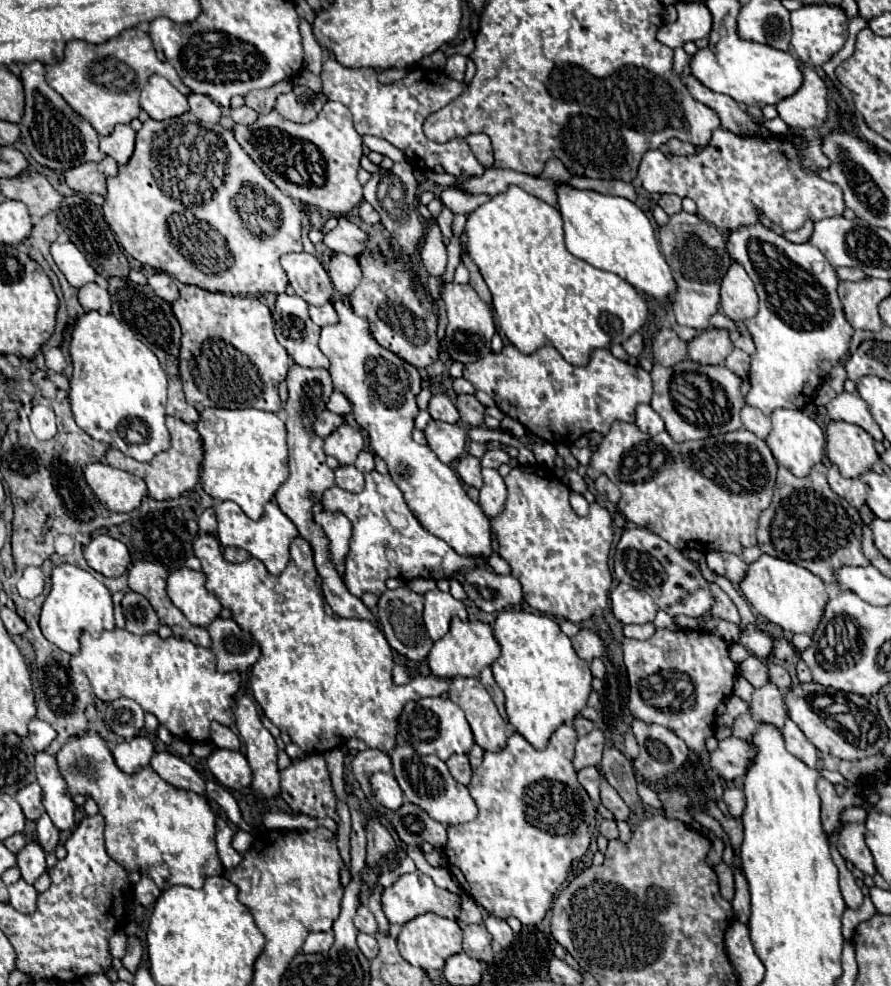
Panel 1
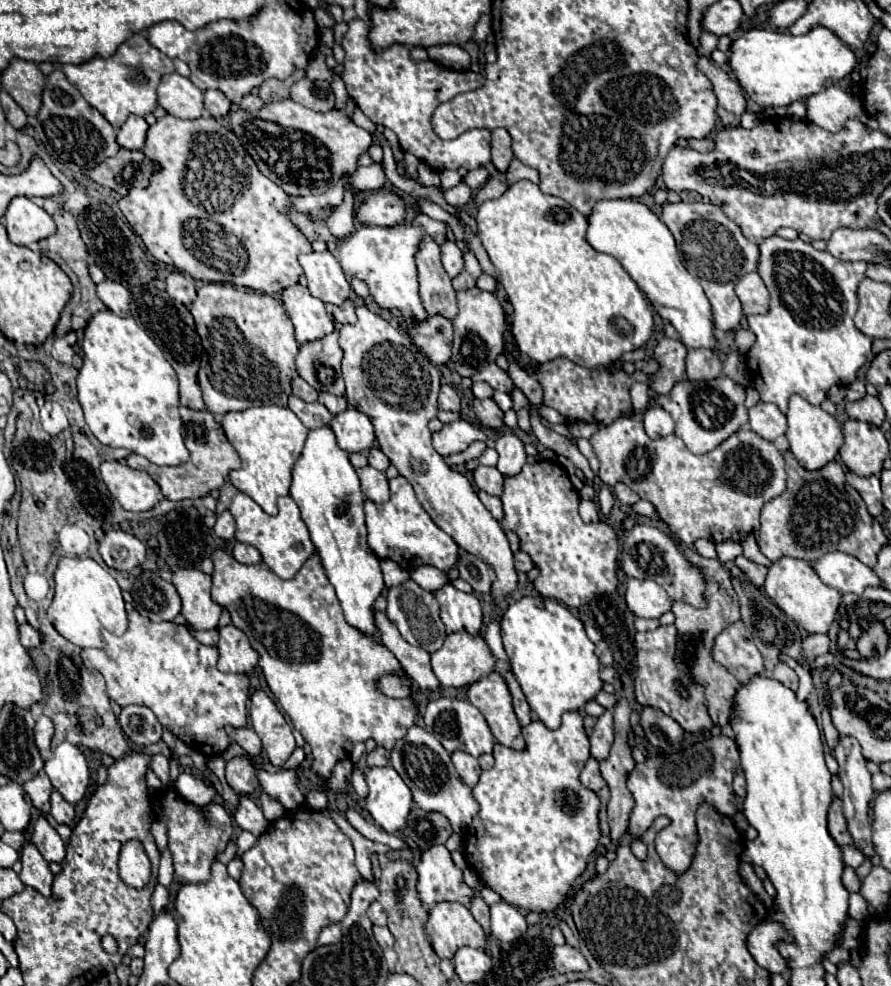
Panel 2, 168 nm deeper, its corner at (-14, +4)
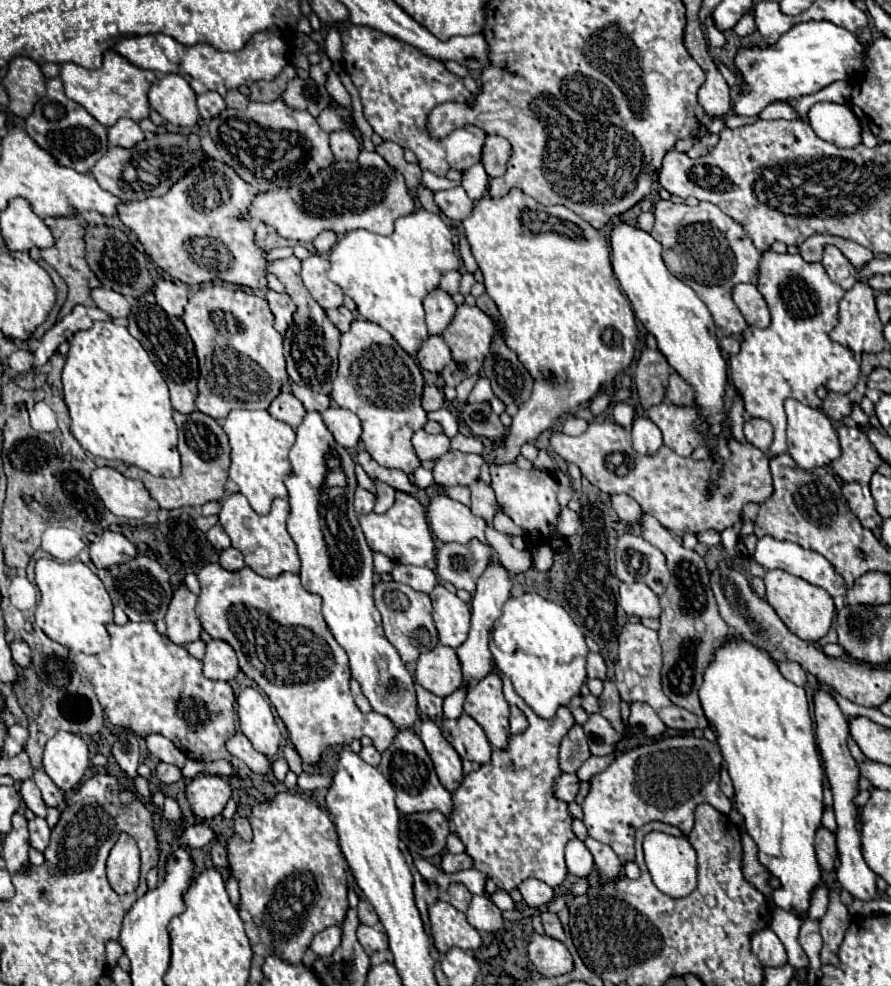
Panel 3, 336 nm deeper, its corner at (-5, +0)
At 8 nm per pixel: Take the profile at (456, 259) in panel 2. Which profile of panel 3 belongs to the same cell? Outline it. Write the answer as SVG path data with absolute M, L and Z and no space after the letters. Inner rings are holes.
M449 270L447 274L443 274L439 286L453 296L455 292L459 292L459 282L461 282L461 272L459 270Z

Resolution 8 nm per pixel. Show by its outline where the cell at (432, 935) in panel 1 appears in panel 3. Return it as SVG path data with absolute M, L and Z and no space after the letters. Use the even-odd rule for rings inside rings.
M439 900L429 906L429 920L437 952L445 954L455 946L461 950L477 950L481 946L479 932L467 922L465 914L455 910L449 902Z

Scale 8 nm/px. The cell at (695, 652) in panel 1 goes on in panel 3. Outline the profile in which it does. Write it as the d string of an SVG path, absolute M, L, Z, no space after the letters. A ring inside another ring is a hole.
M625 624L619 634L619 658L615 662L615 678L617 678L617 690L621 694L621 700L625 702L645 702L649 704L659 718L673 730L695 730L695 728L707 728L707 720L695 718L689 710L675 706L661 690L661 646L655 630L645 628L643 624Z

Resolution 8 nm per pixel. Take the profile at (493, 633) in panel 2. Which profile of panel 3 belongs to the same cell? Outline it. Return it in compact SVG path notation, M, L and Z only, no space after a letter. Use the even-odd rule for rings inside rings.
M495 668L495 674L503 682L505 700L523 710L529 726L523 734L511 736L509 746L505 750L493 750L491 762L483 764L477 772L471 772L465 776L461 786L453 792L455 812L449 818L451 820L449 828L465 844L465 852L473 858L473 868L487 876L485 890L489 894L493 894L497 890L513 892L527 878L537 878L537 880L549 884L551 888L557 888L567 878L565 846L567 846L567 842L575 840L575 834L571 830L573 816L569 812L569 806L555 798L555 778L559 778L559 774L563 774L559 770L559 744L561 744L563 736L569 732L569 728L575 724L575 720L573 720L573 714L569 712L569 708L565 708L565 706L561 706L551 720L539 718L523 702L523 698L519 698L519 694L515 694L511 680L499 668Z

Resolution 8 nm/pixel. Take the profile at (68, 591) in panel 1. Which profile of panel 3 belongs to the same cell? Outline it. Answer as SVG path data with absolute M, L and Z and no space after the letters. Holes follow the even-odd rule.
M37 560L35 582L41 590L35 622L51 640L83 654L97 654L109 646L105 626L113 622L113 604L97 574L79 560L67 564L57 560Z

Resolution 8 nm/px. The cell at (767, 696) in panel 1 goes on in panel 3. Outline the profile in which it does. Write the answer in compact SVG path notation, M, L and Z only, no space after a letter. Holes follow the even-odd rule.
M779 664L779 670L781 670L781 674L783 674L789 682L795 682L797 686L803 686L803 684L805 684L807 674L801 670L801 666L797 666L797 664Z

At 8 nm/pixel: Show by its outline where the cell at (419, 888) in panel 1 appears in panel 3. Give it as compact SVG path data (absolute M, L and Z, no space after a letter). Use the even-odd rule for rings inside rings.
M443 854L439 862L439 870L445 874L453 874L465 868L471 868L473 860L467 854Z

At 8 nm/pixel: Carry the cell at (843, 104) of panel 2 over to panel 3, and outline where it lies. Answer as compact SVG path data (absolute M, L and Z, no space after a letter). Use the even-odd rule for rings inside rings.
M817 102L809 108L809 124L815 134L839 148L853 148L861 142L859 122L847 104Z

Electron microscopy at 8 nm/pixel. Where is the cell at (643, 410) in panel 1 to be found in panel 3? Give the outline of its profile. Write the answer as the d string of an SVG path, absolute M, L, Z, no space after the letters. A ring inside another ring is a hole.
M639 416L633 420L633 448L639 454L655 454L663 444L661 430L647 418Z

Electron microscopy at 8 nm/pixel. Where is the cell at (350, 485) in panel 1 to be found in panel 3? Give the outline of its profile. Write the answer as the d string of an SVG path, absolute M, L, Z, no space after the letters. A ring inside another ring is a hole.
M357 484L357 488L355 488L355 510L357 510L357 514L369 514L373 510L373 506L375 506L375 494Z

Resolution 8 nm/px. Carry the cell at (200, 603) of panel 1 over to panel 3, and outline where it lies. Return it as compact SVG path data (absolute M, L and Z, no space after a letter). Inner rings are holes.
M181 582L175 588L173 600L165 616L167 636L171 638L171 642L185 646L187 642L197 640L199 634L203 632L201 622L195 612L195 604L197 604L197 596L185 586L185 582Z

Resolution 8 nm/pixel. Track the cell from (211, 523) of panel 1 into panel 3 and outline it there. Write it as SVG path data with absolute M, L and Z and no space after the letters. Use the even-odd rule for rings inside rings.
M215 524L215 526L207 532L207 540L209 540L217 550L225 550L225 548L231 546L231 540L229 540L229 536L225 534L225 530L223 530L221 524Z

